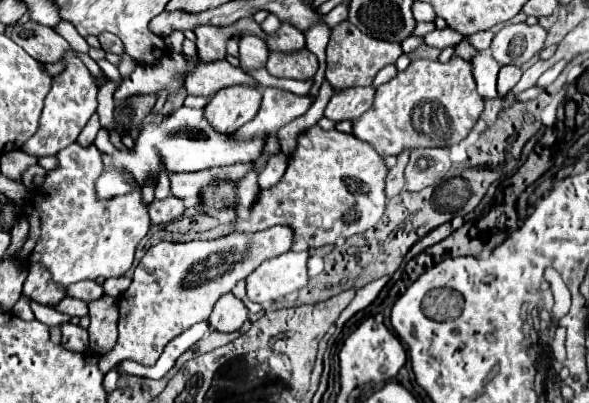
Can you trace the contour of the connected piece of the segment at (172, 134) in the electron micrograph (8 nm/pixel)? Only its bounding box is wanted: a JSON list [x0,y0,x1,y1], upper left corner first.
[95,106,265,198]

